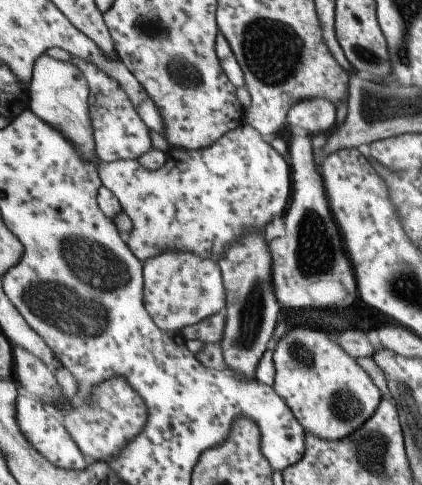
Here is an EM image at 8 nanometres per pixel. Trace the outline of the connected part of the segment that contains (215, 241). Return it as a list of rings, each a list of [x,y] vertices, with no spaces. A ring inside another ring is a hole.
[[[247,123],[229,132],[210,148],[188,150],[172,146],[167,154],[166,165],[158,170],[145,169],[138,160],[98,163],[103,186],[116,195],[123,211],[133,220],[134,227],[126,234],[126,241],[142,263],[168,249],[183,250],[219,261],[237,240],[242,240],[248,232],[264,230],[276,215],[284,214],[291,204],[294,175],[290,160],[278,153],[259,130]]]

